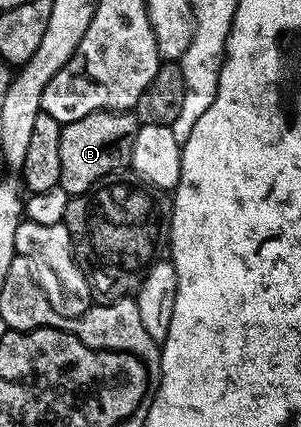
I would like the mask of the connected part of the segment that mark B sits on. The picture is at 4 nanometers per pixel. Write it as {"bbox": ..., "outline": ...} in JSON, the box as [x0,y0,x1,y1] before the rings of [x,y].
{"bbox":[59,111,141,197],"outline":[[[95,111],[78,121],[63,124],[60,129],[62,173],[59,187],[66,189],[69,197],[86,195],[101,181],[112,177],[107,175],[127,168],[132,162],[134,137],[141,126],[132,111]]]}

